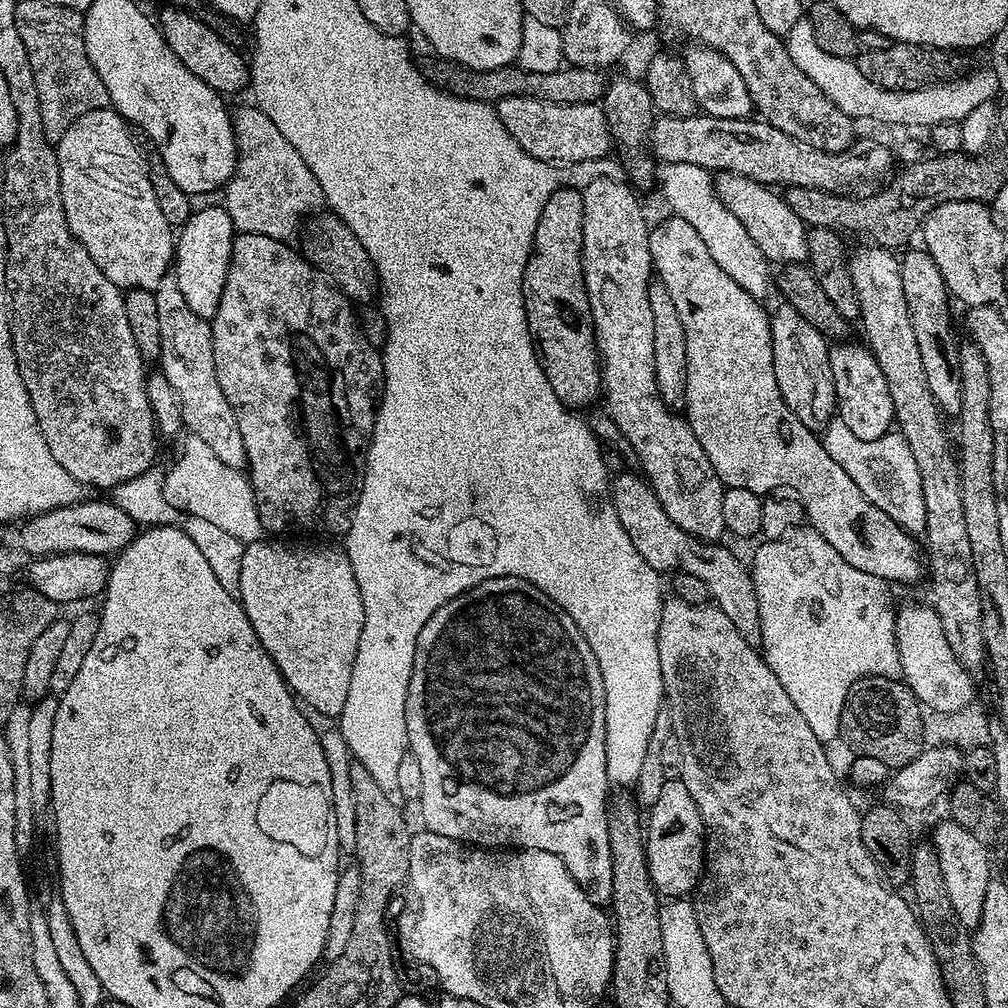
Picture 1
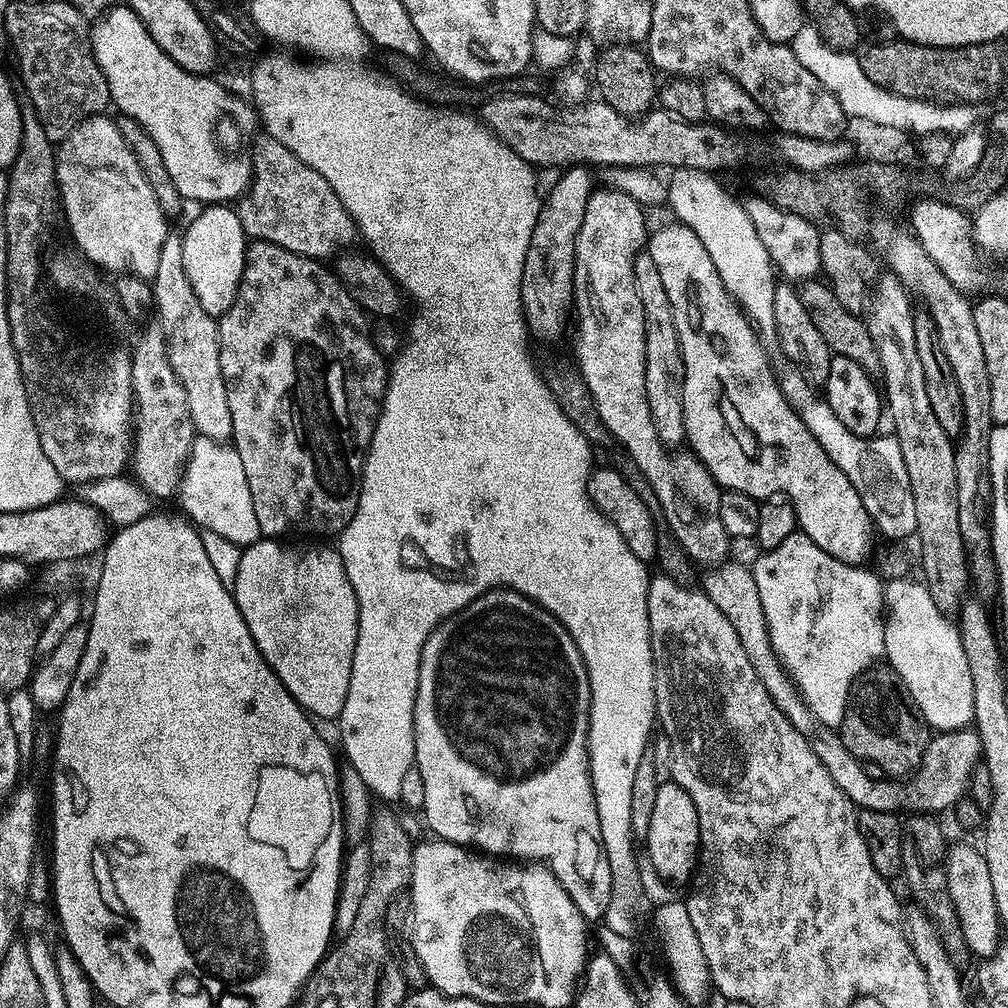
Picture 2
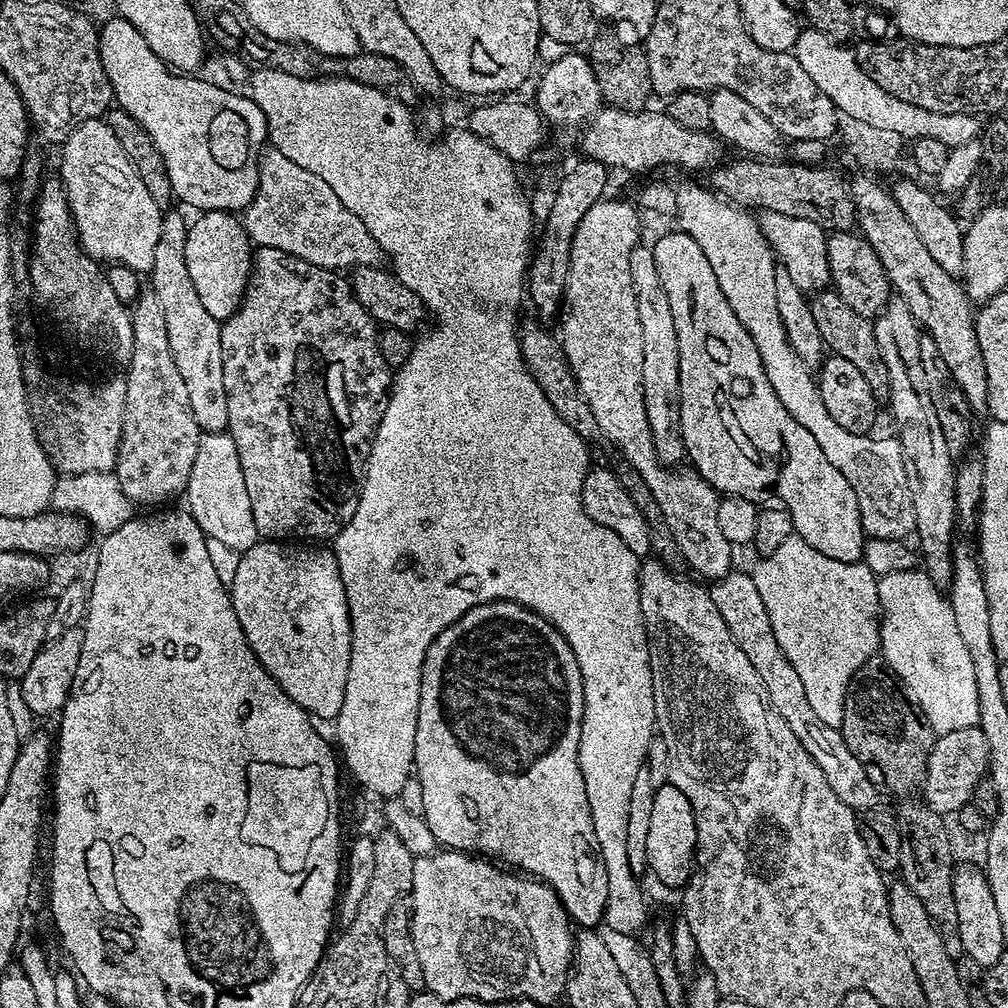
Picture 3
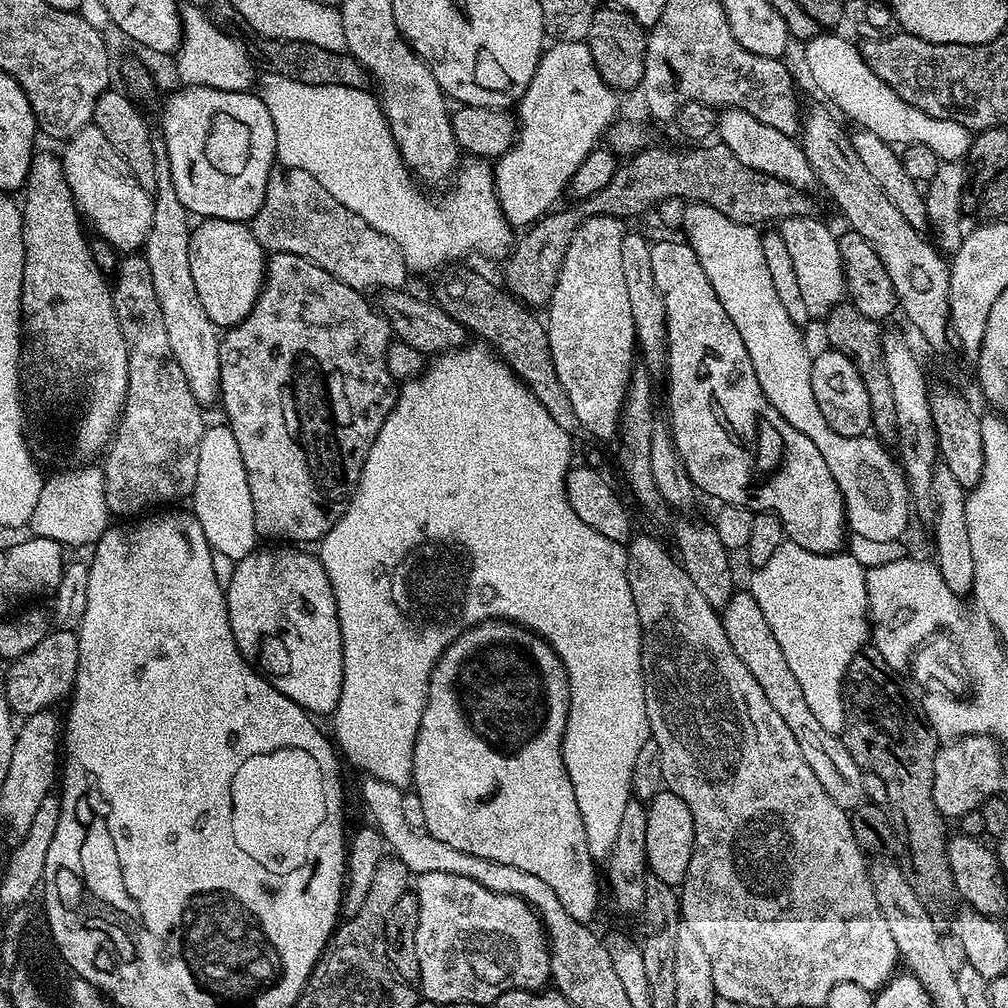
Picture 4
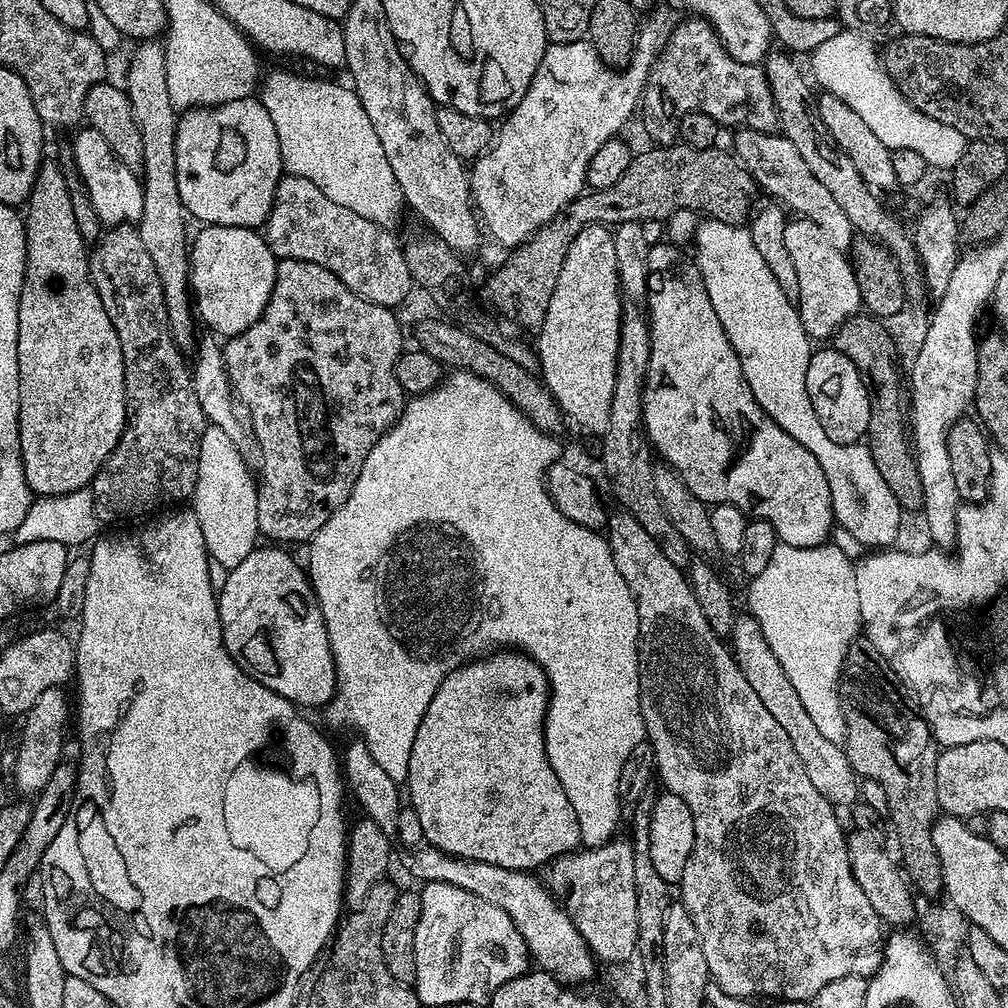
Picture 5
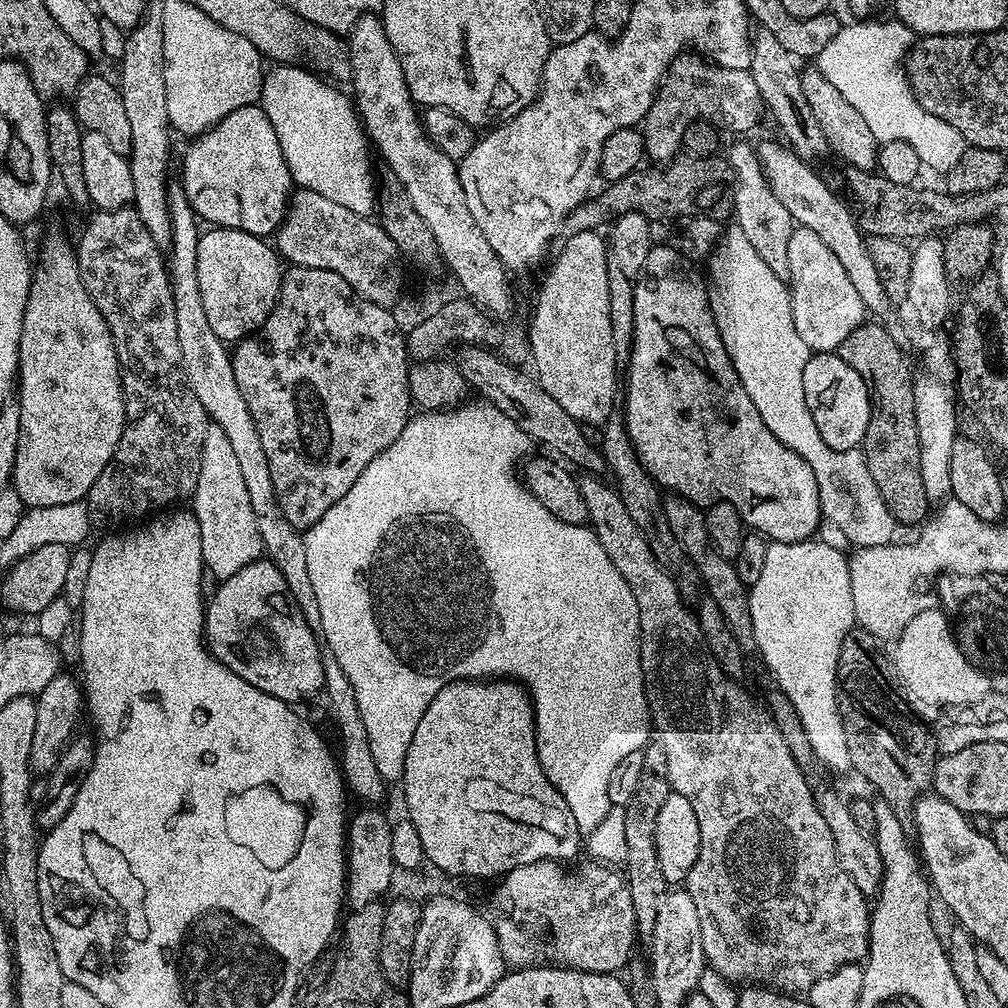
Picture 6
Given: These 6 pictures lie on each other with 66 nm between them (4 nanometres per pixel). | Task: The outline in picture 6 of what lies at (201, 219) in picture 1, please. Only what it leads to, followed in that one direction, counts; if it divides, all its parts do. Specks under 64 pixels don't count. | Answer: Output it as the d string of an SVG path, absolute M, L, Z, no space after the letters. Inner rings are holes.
M215 226L201 231L198 242L198 286L202 289L202 306L206 309L206 319L210 321L214 334L218 334L225 345L235 345L253 332L259 332L266 318L270 318L276 300L280 297L280 264L282 260L275 247L263 236L246 234L246 230Z

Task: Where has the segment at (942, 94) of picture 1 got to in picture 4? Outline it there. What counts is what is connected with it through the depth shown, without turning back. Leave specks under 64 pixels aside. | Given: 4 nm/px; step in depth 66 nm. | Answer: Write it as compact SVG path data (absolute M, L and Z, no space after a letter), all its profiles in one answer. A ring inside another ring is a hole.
M821 34L807 41L804 48L804 64L812 75L812 80L856 123L856 126L878 134L887 144L907 146L917 144L928 146L940 161L961 161L967 157L973 137L966 126L942 118L934 118L898 98L870 66L864 64L859 47L843 40L836 34Z

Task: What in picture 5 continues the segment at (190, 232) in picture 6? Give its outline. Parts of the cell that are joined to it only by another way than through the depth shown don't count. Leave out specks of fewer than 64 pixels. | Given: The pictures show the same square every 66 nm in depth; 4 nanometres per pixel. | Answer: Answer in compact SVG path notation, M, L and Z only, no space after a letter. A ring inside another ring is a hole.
M215 339L199 341L196 352L196 364L191 365L192 385L194 394L198 394L198 406L202 406L205 421L211 427L224 431L234 446L238 446L238 454L249 466L256 466L260 463L260 447L258 438L254 434L254 426L250 414L245 410L244 404L236 399L236 394L232 390L232 383L228 377L228 371L224 365L224 349Z

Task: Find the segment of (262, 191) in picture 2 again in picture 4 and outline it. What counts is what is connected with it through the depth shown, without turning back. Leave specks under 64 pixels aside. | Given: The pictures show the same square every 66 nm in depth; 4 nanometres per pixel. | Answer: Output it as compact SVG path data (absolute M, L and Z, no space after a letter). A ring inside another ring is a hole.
M283 166L273 167L270 178L266 182L266 194L262 198L262 206L258 214L253 216L250 227L254 238L264 247L265 253L285 252L286 254L298 254L334 274L346 286L365 294L375 293L377 290L400 290L410 279L410 273L398 246L386 234L374 230L366 218L358 218L354 210L346 210L338 198L334 198L324 187L318 178L306 174L306 170L286 168Z

